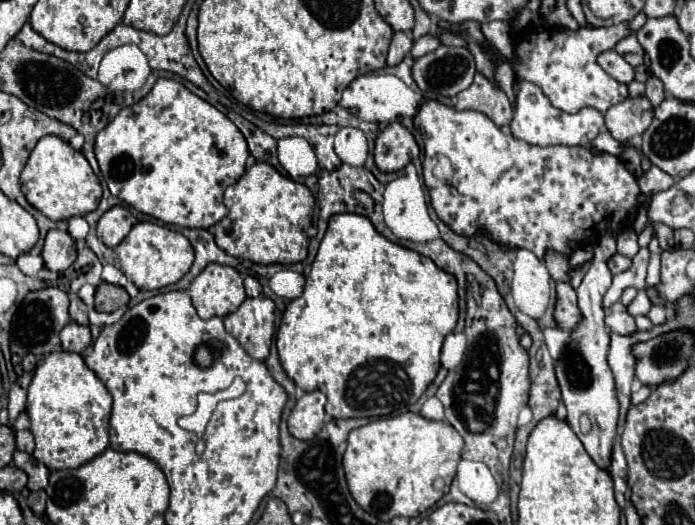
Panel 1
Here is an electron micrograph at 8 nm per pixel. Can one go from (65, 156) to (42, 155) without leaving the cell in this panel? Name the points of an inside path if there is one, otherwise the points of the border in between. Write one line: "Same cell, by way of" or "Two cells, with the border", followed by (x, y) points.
Same cell, by way of (54, 146)

